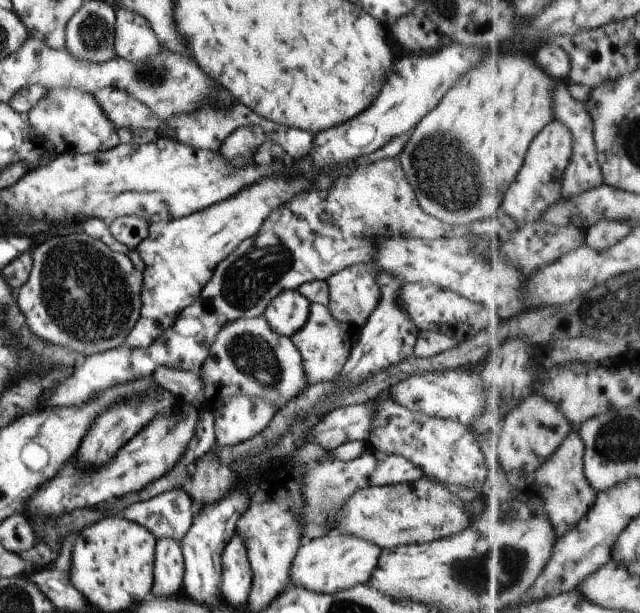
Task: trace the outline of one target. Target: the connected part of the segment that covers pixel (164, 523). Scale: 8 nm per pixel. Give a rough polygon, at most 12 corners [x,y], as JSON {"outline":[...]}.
{"outline":[[183,488],[120,512],[156,540],[182,542],[195,515]]}

